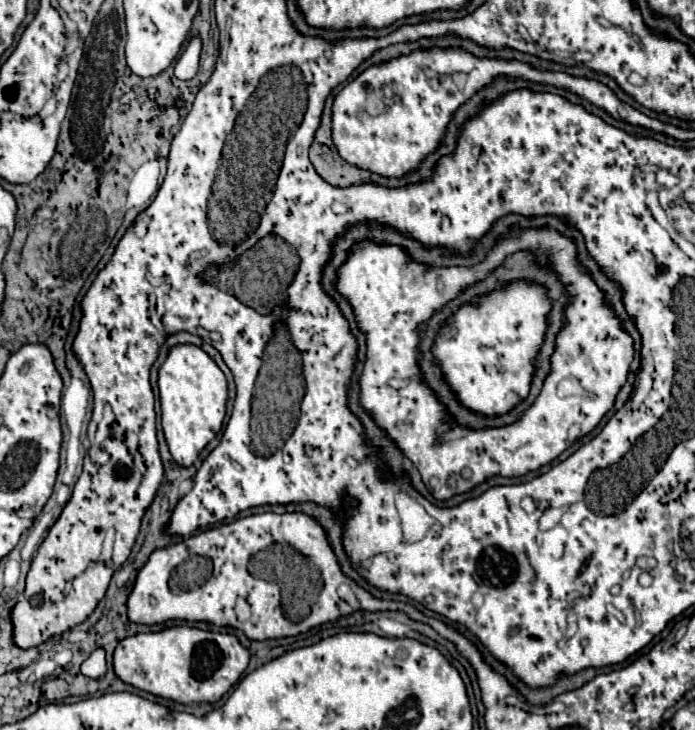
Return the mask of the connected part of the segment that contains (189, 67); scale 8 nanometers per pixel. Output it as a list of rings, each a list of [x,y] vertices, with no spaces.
[[[192,38],[192,40],[188,42],[186,50],[182,52],[182,56],[180,56],[178,62],[176,62],[176,68],[174,68],[176,78],[180,78],[180,80],[188,80],[188,78],[194,78],[194,76],[196,76],[196,72],[198,72],[200,48],[202,48],[200,38]]]

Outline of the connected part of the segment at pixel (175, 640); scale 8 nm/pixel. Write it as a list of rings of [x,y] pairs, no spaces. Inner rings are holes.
[[[170,626],[158,632],[142,632],[118,642],[114,650],[114,672],[126,684],[144,692],[192,704],[198,700],[220,700],[246,670],[250,650],[234,634],[200,630],[196,626]]]

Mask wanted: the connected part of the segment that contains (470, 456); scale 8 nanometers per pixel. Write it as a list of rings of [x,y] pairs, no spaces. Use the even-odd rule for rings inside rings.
[[[512,230],[492,252],[488,254],[486,262],[474,266],[474,268],[424,268],[420,264],[412,264],[410,258],[402,254],[398,246],[376,246],[372,242],[356,244],[352,248],[352,254],[348,256],[348,262],[340,268],[338,274],[338,286],[336,286],[344,296],[348,296],[350,304],[354,306],[358,326],[366,332],[366,344],[368,344],[368,360],[364,364],[364,372],[360,378],[360,402],[362,406],[374,416],[374,420],[388,432],[388,436],[404,450],[404,454],[418,466],[422,480],[426,486],[430,486],[432,494],[438,500],[446,500],[458,492],[466,492],[486,480],[488,476],[522,476],[530,470],[538,470],[540,466],[552,462],[558,458],[570,444],[570,426],[578,424],[580,436],[588,434],[598,426],[602,416],[612,408],[614,398],[620,390],[620,386],[626,382],[628,366],[634,356],[632,348],[632,338],[620,328],[618,318],[614,316],[612,308],[608,308],[602,300],[602,292],[598,286],[592,282],[592,278],[576,264],[576,246],[570,238],[560,236],[554,230]],[[514,252],[532,252],[536,258],[538,266],[550,266],[564,290],[566,290],[566,308],[564,308],[564,324],[556,334],[554,342],[554,352],[550,356],[550,372],[544,378],[542,390],[536,396],[534,404],[524,410],[524,414],[514,422],[506,426],[488,426],[480,430],[472,430],[468,426],[462,426],[456,422],[452,414],[448,414],[448,408],[436,398],[436,392],[422,380],[422,370],[420,370],[420,342],[422,336],[418,332],[420,324],[426,324],[436,312],[440,312],[448,302],[458,298],[468,286],[488,278],[498,266],[504,264],[504,260],[514,254]],[[398,378],[404,384],[400,388],[390,386],[390,382]],[[574,378],[578,386],[582,388],[582,394],[566,394],[560,396],[558,388],[560,382]]]

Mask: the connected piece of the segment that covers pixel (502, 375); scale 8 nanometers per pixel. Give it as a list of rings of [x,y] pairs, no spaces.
[[[514,282],[506,286],[504,290],[492,292],[476,306],[462,308],[453,322],[450,321],[438,333],[435,344],[432,347],[433,360],[438,366],[442,366],[442,372],[456,392],[458,400],[480,412],[480,414],[504,414],[510,408],[514,408],[530,390],[532,370],[534,370],[534,356],[544,340],[544,328],[546,328],[546,314],[550,310],[550,302],[540,286],[526,284],[526,282]]]

